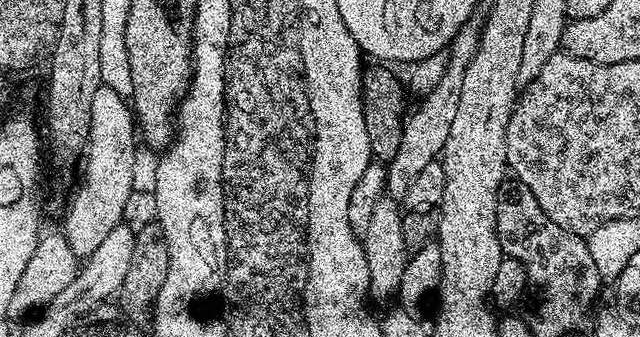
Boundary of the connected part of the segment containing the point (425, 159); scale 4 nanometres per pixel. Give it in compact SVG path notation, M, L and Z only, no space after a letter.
M473 16L452 37L452 44L446 50L448 63L437 87L419 99L420 107L413 114L411 111L410 117L405 121L402 145L398 148L394 160L386 166L388 171L386 192L389 197L403 200L410 189L410 184L422 173L422 168L426 168L426 164L437 161L443 155L446 136L450 136L450 123L458 113L458 96L462 96L462 80L466 77L470 62L474 60L474 54L478 52L481 27L481 19Z

